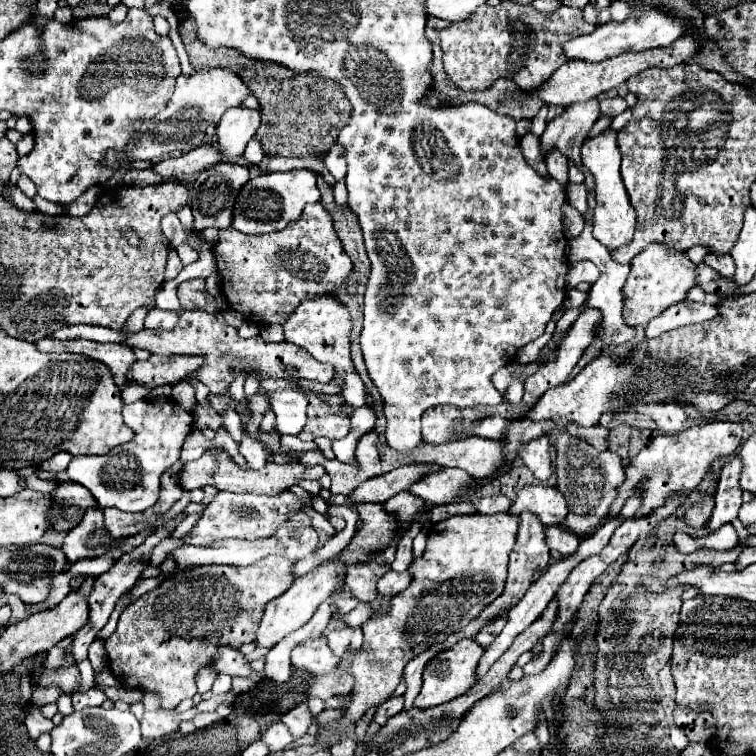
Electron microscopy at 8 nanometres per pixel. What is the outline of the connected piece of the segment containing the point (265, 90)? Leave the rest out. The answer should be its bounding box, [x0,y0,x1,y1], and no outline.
[243,72,351,158]

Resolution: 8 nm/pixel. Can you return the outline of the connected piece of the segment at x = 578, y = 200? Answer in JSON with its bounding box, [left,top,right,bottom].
[567,184,587,212]

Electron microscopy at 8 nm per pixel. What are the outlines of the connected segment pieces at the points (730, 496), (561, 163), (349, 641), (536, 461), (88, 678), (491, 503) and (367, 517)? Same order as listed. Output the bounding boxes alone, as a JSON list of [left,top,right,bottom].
[[709,456,743,530],[545,150,567,186],[327,626,363,658],[519,438,551,480],[77,660,95,690],[473,496,511,514],[345,504,395,568]]

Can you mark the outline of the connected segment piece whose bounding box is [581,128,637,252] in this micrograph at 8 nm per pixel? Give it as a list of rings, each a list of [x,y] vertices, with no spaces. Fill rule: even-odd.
[[[605,130],[595,138],[587,138],[583,148],[581,148],[583,164],[591,170],[595,176],[595,194],[597,194],[597,206],[595,206],[595,222],[593,222],[593,236],[607,246],[609,252],[613,252],[619,246],[625,246],[633,240],[635,224],[637,224],[637,212],[631,208],[629,196],[625,194],[625,184],[619,174],[619,164],[621,164],[621,152],[617,150],[617,132],[615,130]]]

